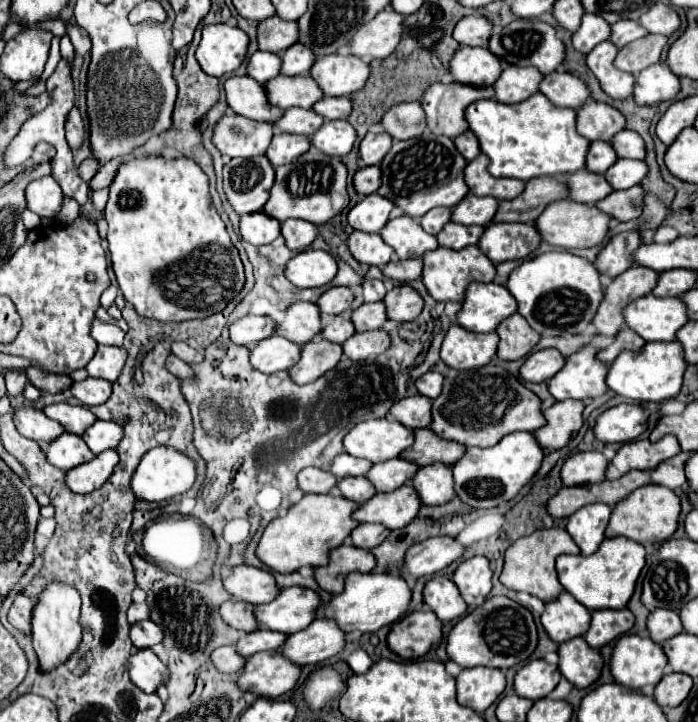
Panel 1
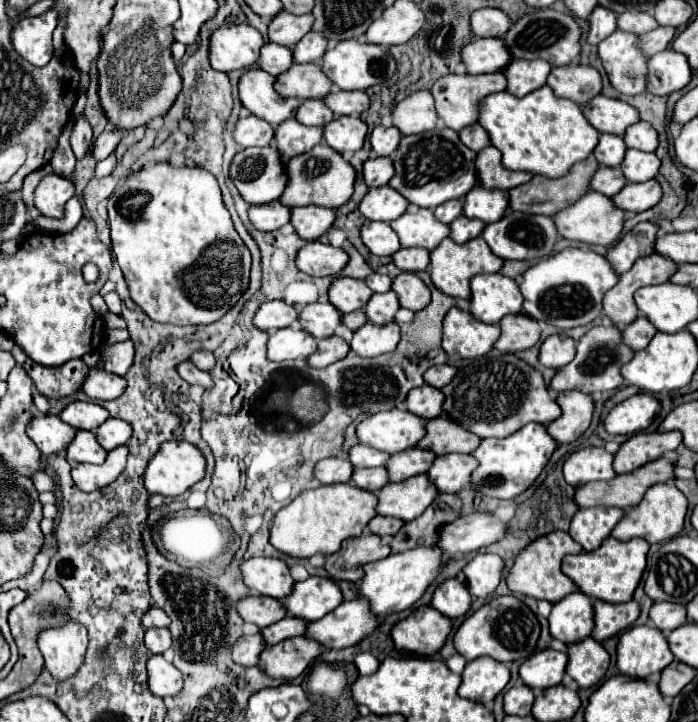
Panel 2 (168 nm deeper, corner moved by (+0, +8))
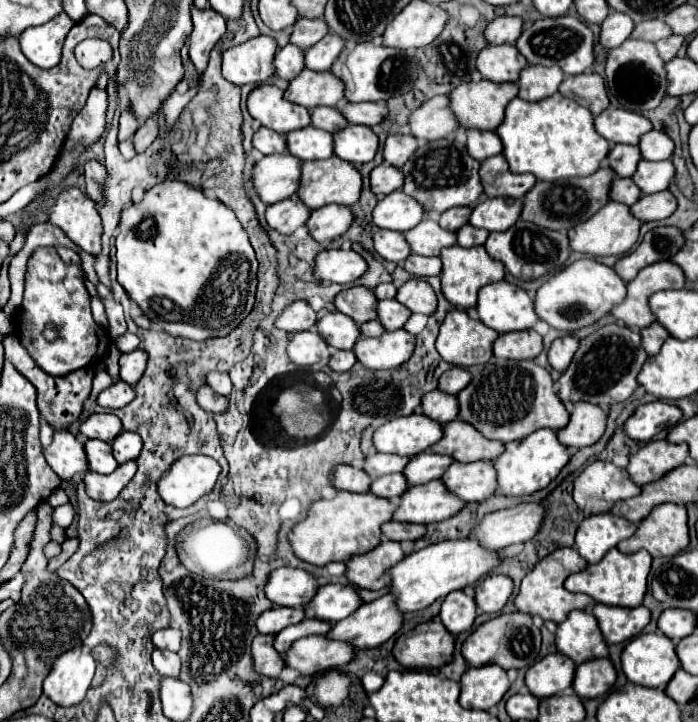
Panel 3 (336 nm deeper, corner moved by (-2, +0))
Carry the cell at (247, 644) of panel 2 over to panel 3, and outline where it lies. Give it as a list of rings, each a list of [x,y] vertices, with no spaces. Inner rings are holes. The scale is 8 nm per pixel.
[[[257,635],[253,639],[253,647],[251,647],[255,671],[261,675],[267,675],[267,677],[279,677],[285,667],[283,657],[273,647],[273,639],[275,639],[273,635]]]

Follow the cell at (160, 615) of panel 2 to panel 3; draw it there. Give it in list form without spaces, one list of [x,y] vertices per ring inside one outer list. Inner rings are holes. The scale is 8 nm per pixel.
[[[167,627],[167,629],[157,631],[153,635],[153,645],[157,649],[167,649],[167,651],[177,653],[179,651],[179,645],[181,645],[181,631],[179,629],[173,629],[173,627]]]

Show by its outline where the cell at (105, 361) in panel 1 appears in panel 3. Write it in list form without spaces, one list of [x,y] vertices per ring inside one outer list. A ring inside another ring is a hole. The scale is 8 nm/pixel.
[[[135,349],[133,353],[125,353],[119,357],[119,367],[121,367],[121,379],[129,385],[135,385],[147,365],[147,353],[143,349]]]

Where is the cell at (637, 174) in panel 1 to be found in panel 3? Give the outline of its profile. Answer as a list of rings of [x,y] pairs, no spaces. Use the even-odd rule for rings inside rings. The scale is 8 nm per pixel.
[[[639,161],[639,167],[633,175],[633,181],[641,187],[643,193],[659,193],[665,191],[675,177],[675,165],[671,161]]]

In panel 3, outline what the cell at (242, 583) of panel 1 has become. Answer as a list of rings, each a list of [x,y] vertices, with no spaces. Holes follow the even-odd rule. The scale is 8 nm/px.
[[[279,567],[269,575],[265,595],[281,607],[305,607],[317,589],[317,579],[311,573],[293,567]]]

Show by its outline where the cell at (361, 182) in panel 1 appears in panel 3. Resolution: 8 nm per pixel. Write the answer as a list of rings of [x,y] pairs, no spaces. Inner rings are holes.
[[[381,163],[371,171],[371,189],[377,197],[385,197],[403,185],[403,173],[397,167],[391,167],[387,163]]]

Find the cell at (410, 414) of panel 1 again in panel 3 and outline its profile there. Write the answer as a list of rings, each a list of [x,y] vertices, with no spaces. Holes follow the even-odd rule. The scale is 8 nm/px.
[[[439,389],[435,391],[429,391],[423,401],[421,401],[421,407],[423,407],[423,413],[431,419],[435,419],[437,423],[449,423],[453,419],[457,419],[459,415],[459,405],[457,405],[457,397],[455,395],[449,395],[449,393],[443,393]]]

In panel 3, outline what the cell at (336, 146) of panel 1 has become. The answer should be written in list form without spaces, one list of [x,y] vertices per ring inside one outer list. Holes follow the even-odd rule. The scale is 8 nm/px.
[[[347,125],[335,133],[335,155],[351,165],[369,163],[379,149],[379,137],[371,127]]]

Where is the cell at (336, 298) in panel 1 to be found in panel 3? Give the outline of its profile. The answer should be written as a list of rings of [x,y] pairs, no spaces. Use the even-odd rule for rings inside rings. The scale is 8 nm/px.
[[[353,285],[335,297],[337,311],[349,315],[357,325],[377,319],[377,297],[371,289]]]

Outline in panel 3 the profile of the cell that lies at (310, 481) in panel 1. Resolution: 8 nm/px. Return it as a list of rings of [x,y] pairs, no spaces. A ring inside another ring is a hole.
[[[337,465],[333,473],[333,487],[341,491],[369,493],[369,481],[373,481],[363,469],[353,465]]]

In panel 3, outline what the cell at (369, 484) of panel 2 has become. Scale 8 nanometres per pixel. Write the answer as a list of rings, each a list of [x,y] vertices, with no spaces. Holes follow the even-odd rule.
[[[391,473],[391,475],[375,479],[371,483],[371,493],[393,501],[393,499],[399,499],[407,491],[407,487],[409,487],[409,483],[405,481],[403,473]]]

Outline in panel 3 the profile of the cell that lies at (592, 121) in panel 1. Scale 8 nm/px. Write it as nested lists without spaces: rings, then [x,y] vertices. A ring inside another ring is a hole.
[[[605,109],[601,115],[595,117],[595,129],[611,145],[617,143],[639,145],[641,135],[649,133],[653,125],[641,113],[625,109]]]

